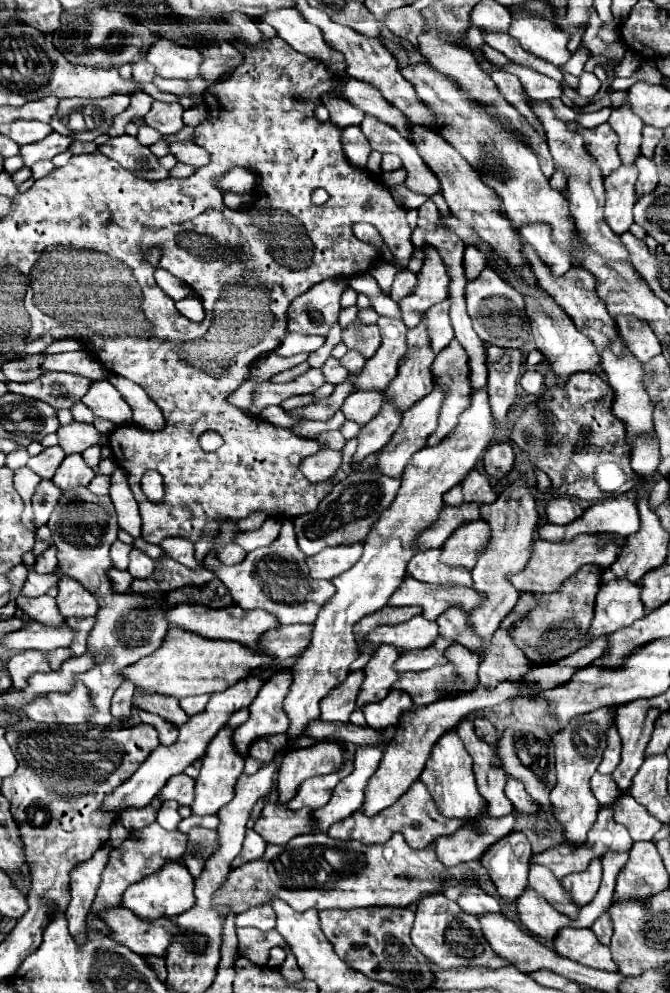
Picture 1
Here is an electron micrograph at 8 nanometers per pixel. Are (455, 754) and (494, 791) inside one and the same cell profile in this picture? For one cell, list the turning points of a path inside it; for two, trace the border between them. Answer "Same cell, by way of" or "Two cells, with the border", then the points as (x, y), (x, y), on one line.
Two cells, with the border (455, 730), (460, 736), (461, 742), (464, 743), (466, 751), (468, 751), (473, 759), (474, 777), (478, 791), (487, 800), (486, 813)

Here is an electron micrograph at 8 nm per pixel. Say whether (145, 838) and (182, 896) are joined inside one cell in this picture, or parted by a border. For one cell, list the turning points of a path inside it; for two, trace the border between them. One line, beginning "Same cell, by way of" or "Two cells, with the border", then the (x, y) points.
Two cells, with the border (121, 902), (124, 891), (130, 885), (141, 881), (144, 877), (148, 877), (148, 875), (161, 871), (164, 865), (168, 863), (176, 862), (183, 864)

